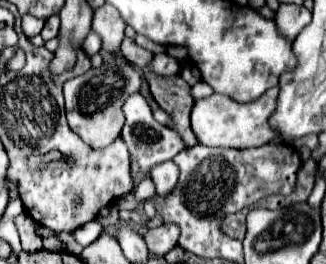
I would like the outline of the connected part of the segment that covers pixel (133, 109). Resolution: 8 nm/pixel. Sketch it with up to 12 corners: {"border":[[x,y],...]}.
{"border":[[142,94],[122,106],[122,138],[142,170],[186,148]]}

